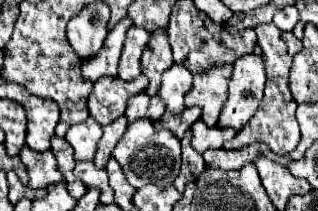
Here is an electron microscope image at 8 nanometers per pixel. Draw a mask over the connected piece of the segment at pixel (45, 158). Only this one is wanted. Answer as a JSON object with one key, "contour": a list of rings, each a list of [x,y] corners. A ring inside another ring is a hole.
{"contour":[[[24,147],[20,151],[20,159],[28,169],[28,177],[30,177],[28,187],[38,189],[38,187],[48,187],[52,183],[64,181],[62,173],[58,171],[58,165],[56,165],[52,151],[36,153],[36,151],[30,151],[28,147]]]}

